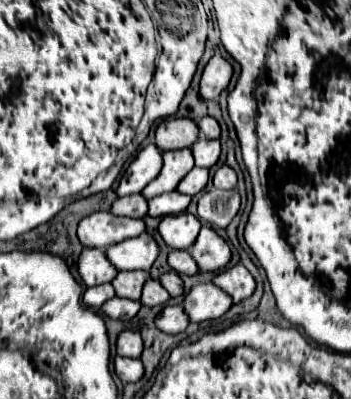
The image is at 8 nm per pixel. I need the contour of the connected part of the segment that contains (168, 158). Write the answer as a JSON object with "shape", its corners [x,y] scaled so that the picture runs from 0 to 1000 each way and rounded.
{"shape":[[[504,373],[504,378],[464,378],[464,424],[459,434],[402,479],[402,489],[413,499],[430,499],[442,489],[493,479],[510,459],[510,449],[521,449],[521,439],[533,439],[533,429],[544,429],[556,419],[550,409],[550,388],[538,373]]]}

